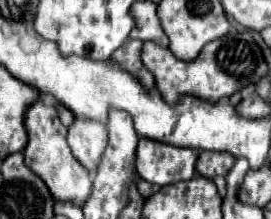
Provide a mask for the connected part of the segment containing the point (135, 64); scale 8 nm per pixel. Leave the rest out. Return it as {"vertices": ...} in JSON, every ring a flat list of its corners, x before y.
{"vertices":[[129,40,119,50,113,52,111,60,115,60,123,70,133,74,149,92,153,92,155,90,155,78,141,62,141,48,143,48,141,40]]}

